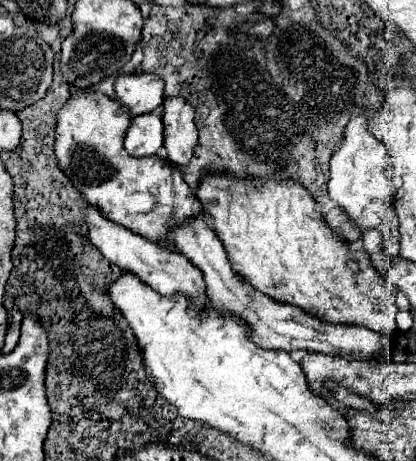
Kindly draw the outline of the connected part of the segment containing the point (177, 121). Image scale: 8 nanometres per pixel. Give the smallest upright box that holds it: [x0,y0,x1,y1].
[162,98,198,166]

